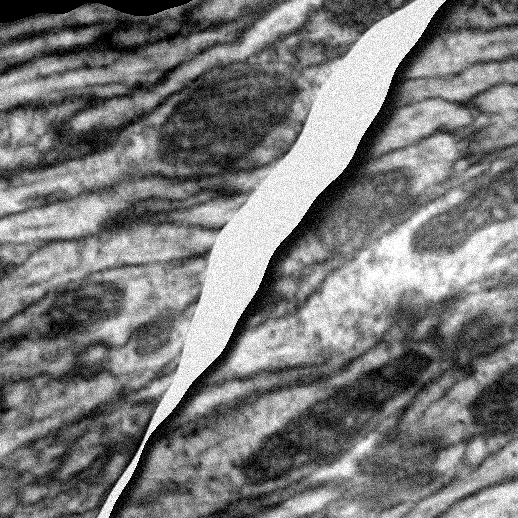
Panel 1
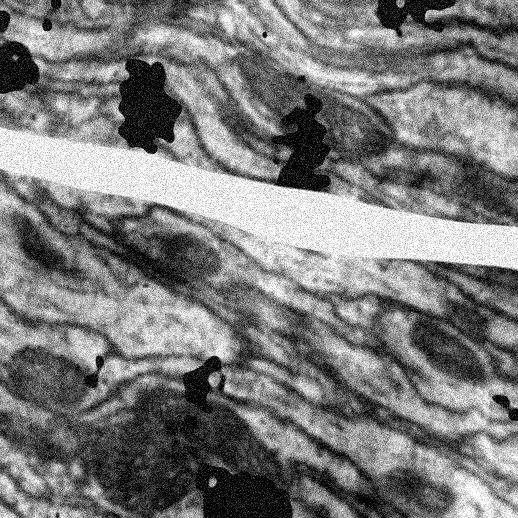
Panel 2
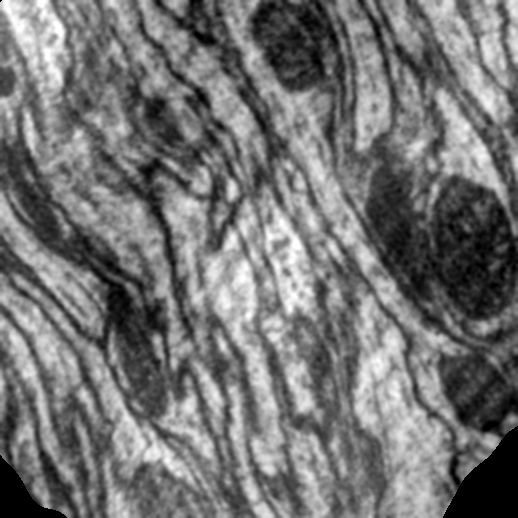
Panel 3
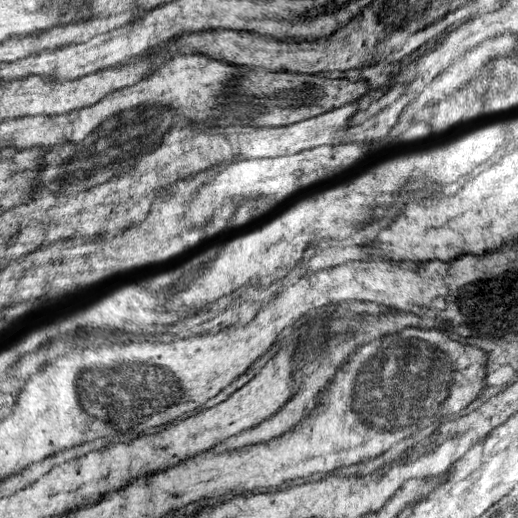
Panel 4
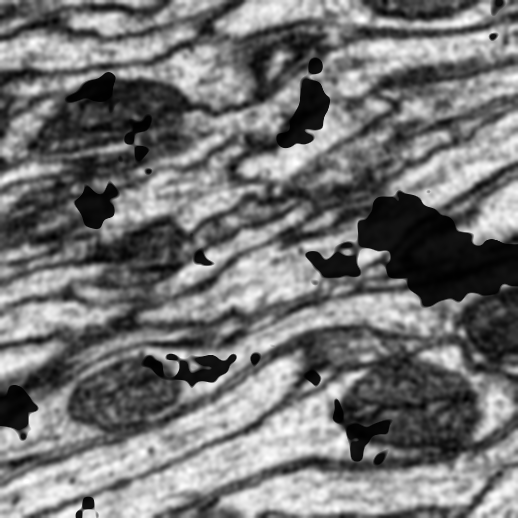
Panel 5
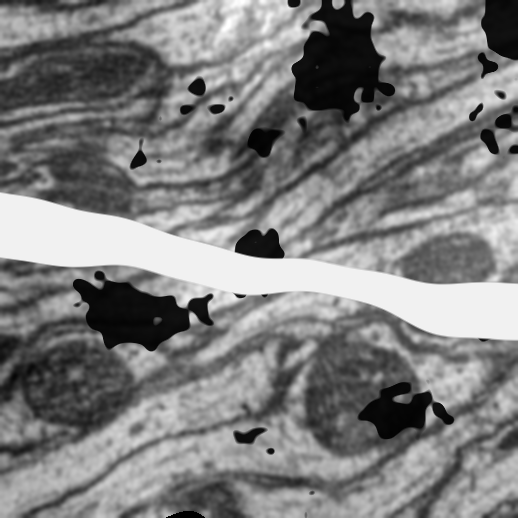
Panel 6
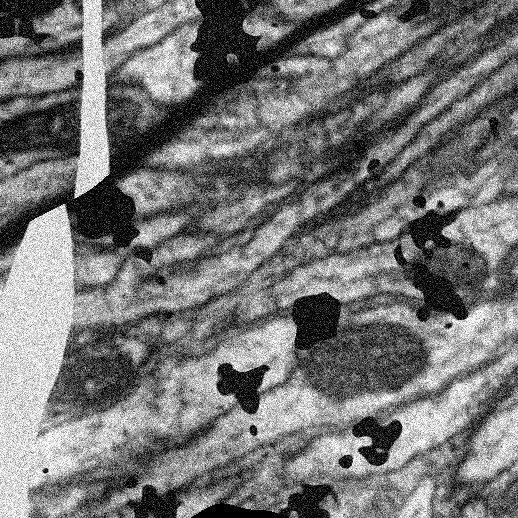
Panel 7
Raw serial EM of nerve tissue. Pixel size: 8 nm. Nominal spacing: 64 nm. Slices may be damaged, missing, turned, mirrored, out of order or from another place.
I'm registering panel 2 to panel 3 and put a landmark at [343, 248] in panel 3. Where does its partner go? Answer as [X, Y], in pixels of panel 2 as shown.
[228, 368]

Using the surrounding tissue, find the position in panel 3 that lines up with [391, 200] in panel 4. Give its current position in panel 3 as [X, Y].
[353, 371]

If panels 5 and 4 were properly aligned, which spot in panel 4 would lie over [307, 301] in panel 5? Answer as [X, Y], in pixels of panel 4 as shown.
[301, 276]

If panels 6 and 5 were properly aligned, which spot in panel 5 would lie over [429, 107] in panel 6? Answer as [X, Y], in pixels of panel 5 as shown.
[467, 151]

